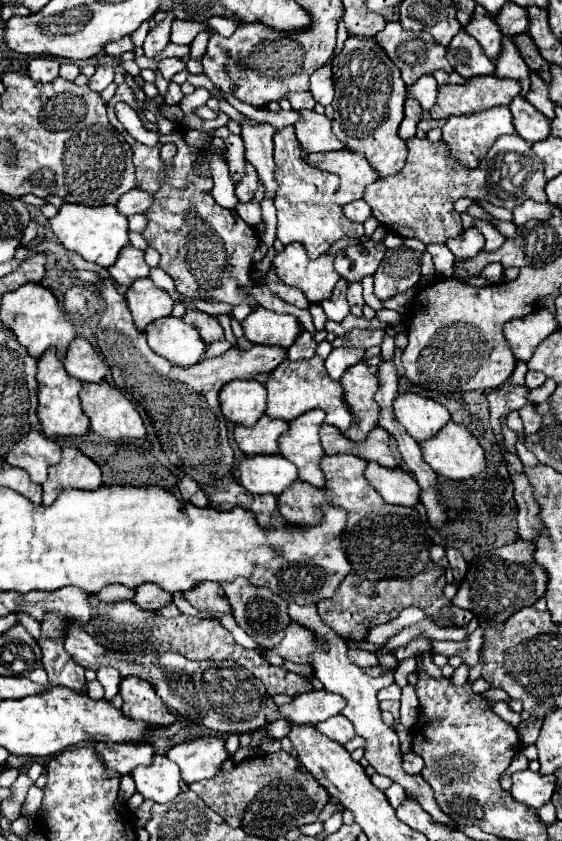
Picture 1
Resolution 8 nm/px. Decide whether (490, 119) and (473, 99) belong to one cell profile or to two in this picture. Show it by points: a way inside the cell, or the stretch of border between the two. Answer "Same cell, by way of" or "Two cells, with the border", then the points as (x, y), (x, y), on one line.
Two cells, with the border (447, 119), (449, 119), (451, 116), (462, 116), (463, 114), (479, 113), (483, 110), (496, 108), (497, 106), (509, 107)

